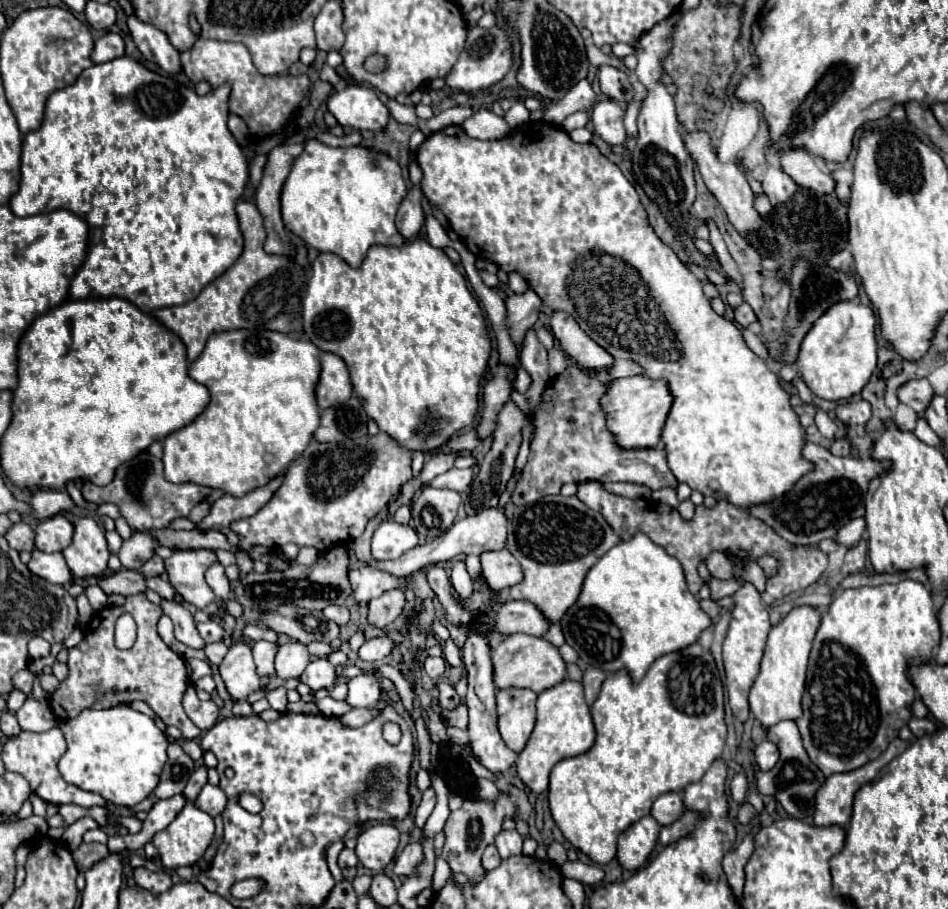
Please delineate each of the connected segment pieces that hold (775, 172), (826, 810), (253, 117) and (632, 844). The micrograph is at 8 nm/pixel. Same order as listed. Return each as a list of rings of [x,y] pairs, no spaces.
[[[771,164],[767,166],[761,184],[763,184],[763,192],[769,196],[773,206],[791,200],[791,196],[797,190],[797,184],[785,172],[779,166],[771,166]]]
[[[895,738],[889,748],[873,762],[857,768],[857,770],[851,770],[851,772],[845,772],[845,774],[833,774],[827,778],[827,782],[821,786],[821,790],[817,790],[815,794],[815,816],[813,816],[813,822],[815,826],[831,826],[831,824],[837,824],[837,826],[847,826],[849,818],[851,818],[851,806],[853,806],[853,796],[855,792],[865,784],[865,782],[871,782],[877,772],[887,764],[891,762],[897,754],[901,754],[905,748],[909,746],[909,742],[903,742],[901,738]]]
[[[199,38],[197,44],[181,54],[181,64],[183,72],[187,78],[197,84],[197,82],[209,82],[211,88],[231,84],[231,94],[229,94],[229,112],[237,114],[245,120],[251,138],[259,140],[265,136],[271,136],[275,130],[279,130],[287,120],[293,116],[293,110],[301,104],[309,90],[309,78],[303,76],[261,76],[249,56],[249,50],[239,44],[239,42],[219,42],[219,40],[203,40]]]
[[[645,816],[631,824],[627,830],[623,830],[617,840],[619,864],[627,870],[639,870],[657,844],[659,828],[661,826],[653,816]]]

